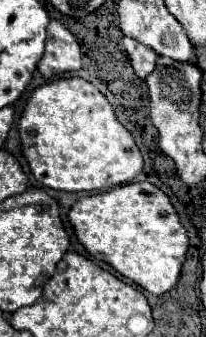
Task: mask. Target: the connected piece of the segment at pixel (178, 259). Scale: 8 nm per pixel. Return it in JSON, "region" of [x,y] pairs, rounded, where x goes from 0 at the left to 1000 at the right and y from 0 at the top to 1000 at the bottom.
{"region":[[[617,543],[539,567],[413,579],[335,626],[374,709],[481,774],[529,780],[617,828],[743,875],[830,864],[879,822],[917,745],[917,697],[879,668],[830,585],[733,543]]]}

